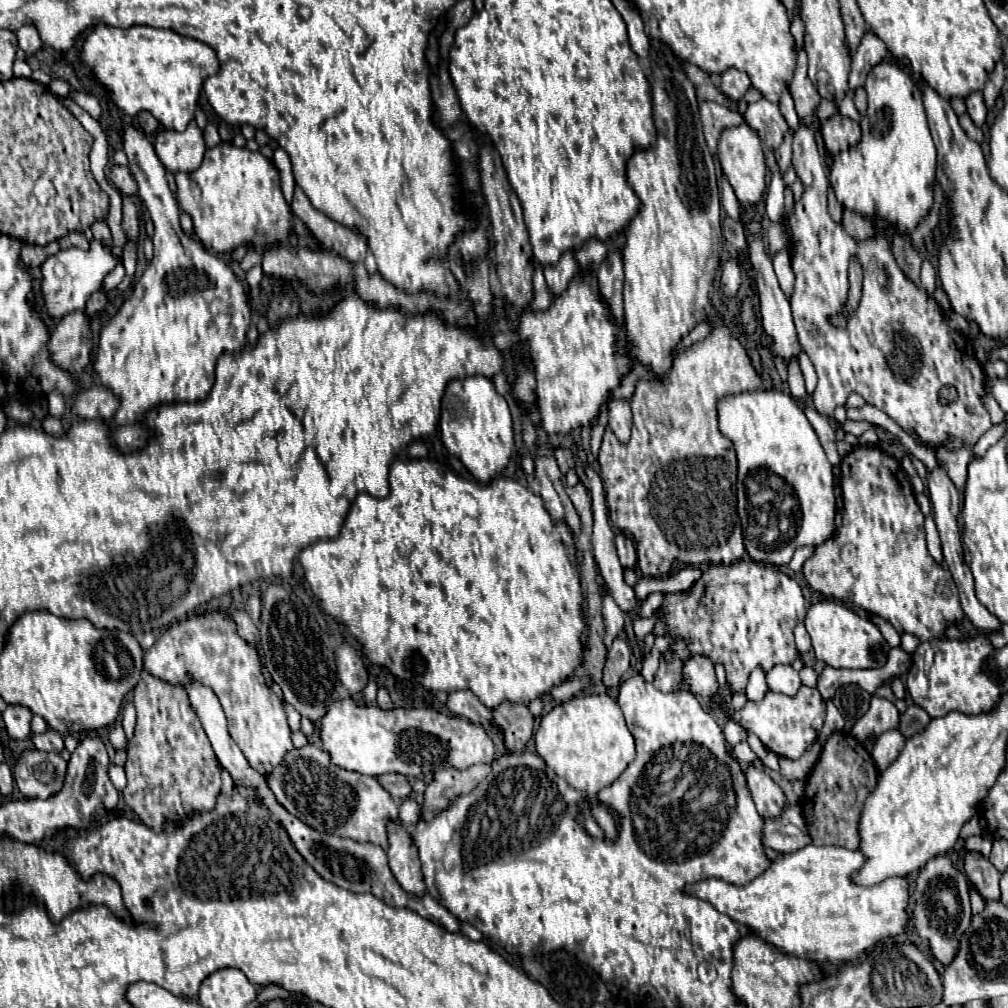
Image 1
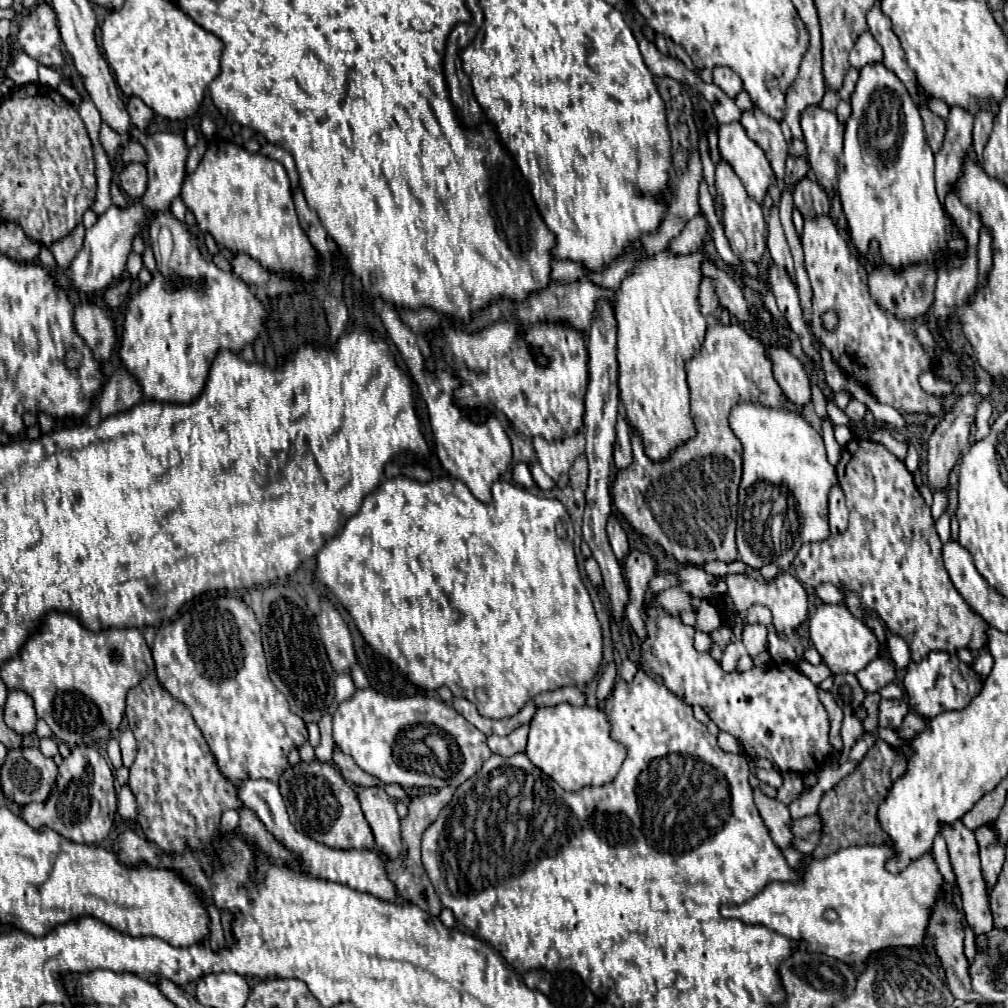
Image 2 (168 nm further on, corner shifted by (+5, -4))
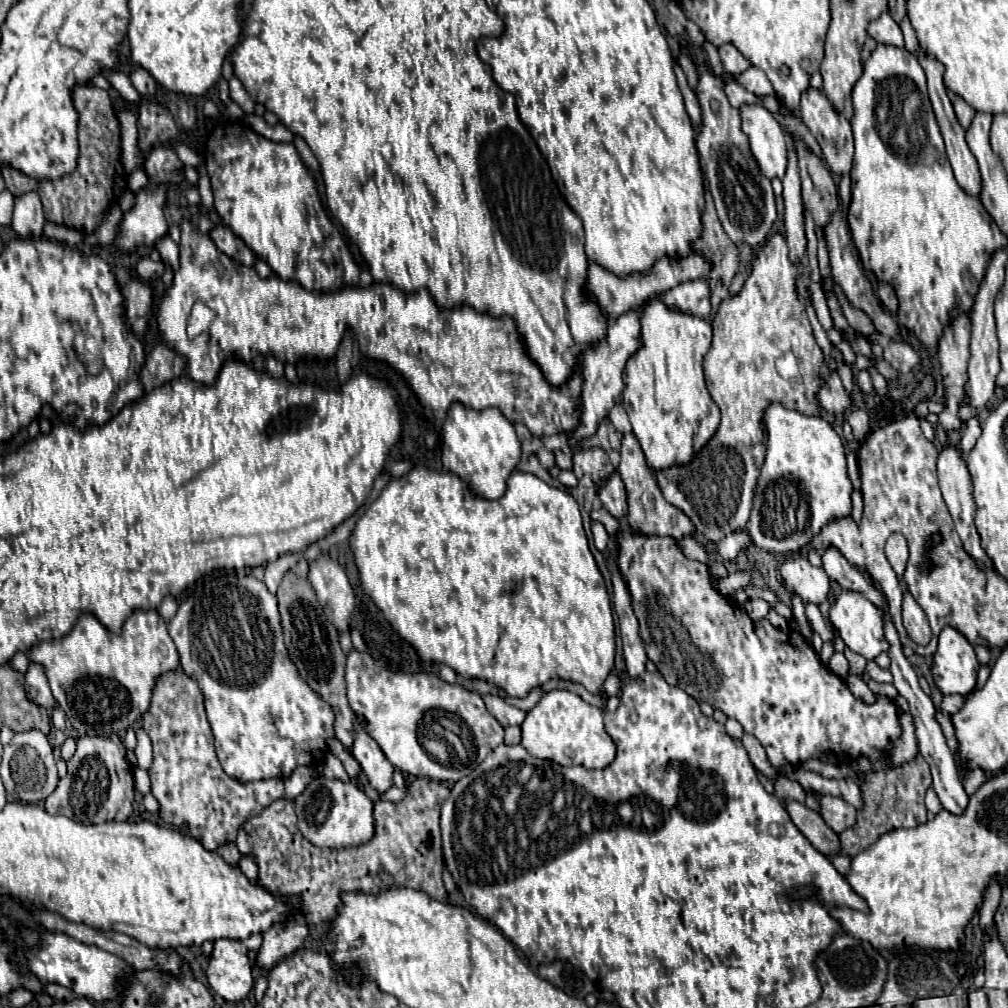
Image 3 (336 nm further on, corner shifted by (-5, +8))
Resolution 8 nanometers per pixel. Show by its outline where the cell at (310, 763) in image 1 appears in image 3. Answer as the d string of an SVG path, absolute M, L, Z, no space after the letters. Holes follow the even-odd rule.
M318 776L294 800L294 808L298 814L298 828L310 842L314 842L314 846L342 850L350 846L362 846L374 836L374 804L354 782L344 784L340 780Z

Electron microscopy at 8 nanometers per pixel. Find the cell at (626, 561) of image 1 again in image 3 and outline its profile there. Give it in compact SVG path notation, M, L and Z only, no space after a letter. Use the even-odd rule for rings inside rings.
M614 472L610 478L602 480L598 486L598 498L602 500L604 508L616 516L616 518L624 518L628 512L628 502L626 502L626 490L624 484L620 480L620 474Z

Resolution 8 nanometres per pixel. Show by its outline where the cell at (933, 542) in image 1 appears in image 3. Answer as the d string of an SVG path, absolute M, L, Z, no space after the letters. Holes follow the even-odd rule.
M970 418L966 422L966 432L964 438L960 442L960 450L962 452L970 452L970 448L976 444L976 438L982 434L982 422L978 418Z

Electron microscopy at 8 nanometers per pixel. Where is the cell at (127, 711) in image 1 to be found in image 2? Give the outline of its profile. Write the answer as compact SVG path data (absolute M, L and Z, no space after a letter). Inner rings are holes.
M124 728L122 734L120 734L120 738L118 738L118 742L120 742L120 750L122 750L124 766L130 768L132 762L134 762L134 758L136 758L136 740L134 740L132 730L130 730L130 728Z

